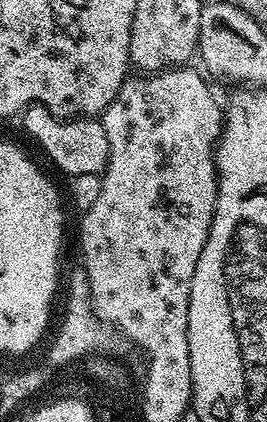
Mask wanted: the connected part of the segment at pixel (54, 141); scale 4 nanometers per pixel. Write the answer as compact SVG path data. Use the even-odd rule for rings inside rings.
M37 104L26 107L20 115L22 126L38 141L38 146L67 176L101 175L108 164L108 135L97 117L57 118L47 108Z

